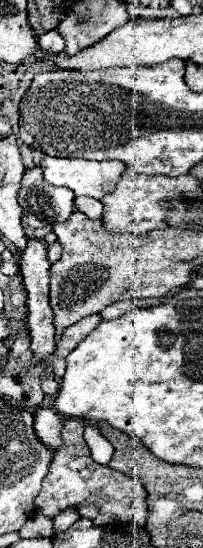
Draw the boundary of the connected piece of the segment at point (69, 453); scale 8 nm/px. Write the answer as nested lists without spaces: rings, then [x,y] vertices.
[[[69,418],[63,424],[63,448],[53,456],[49,472],[43,478],[43,488],[35,498],[35,514],[45,518],[55,518],[67,508],[75,508],[81,518],[91,520],[95,526],[133,522],[145,528],[147,522],[147,492],[139,480],[125,476],[109,466],[93,462],[91,452],[83,440],[83,420]]]

